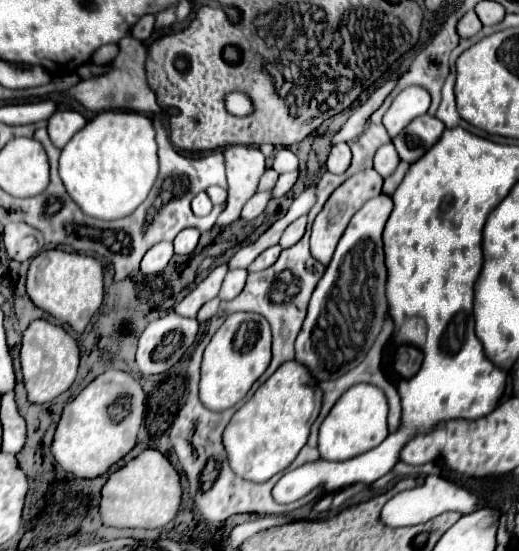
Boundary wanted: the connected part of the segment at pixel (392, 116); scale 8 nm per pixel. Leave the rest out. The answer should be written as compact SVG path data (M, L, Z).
M405 88L389 106L383 116L383 126L391 138L395 138L413 118L423 116L431 104L429 94L423 88Z

